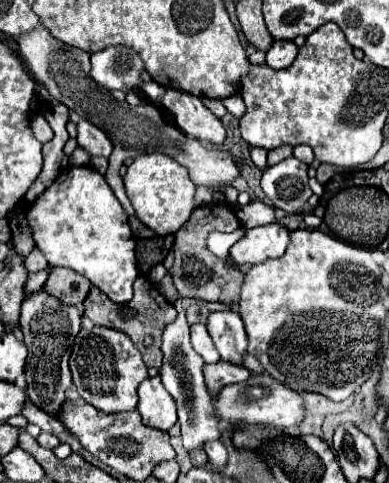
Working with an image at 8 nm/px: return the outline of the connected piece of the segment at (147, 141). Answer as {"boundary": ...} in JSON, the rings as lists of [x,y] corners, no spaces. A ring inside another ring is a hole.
{"boundary":[[[35,27],[33,31],[19,35],[17,43],[19,43],[19,53],[25,65],[31,69],[33,77],[41,81],[57,101],[61,101],[63,105],[67,105],[71,111],[85,117],[93,125],[101,127],[101,131],[105,131],[109,139],[113,141],[113,153],[109,155],[109,169],[105,173],[105,179],[109,187],[113,189],[115,197],[119,199],[119,203],[123,205],[123,209],[127,211],[127,215],[133,215],[133,207],[129,203],[129,197],[125,195],[123,179],[119,177],[119,167],[123,165],[125,159],[135,159],[137,155],[143,155],[143,153],[165,153],[189,169],[189,177],[195,185],[207,187],[211,193],[221,193],[227,185],[231,185],[237,177],[241,177],[239,165],[235,163],[235,157],[229,151],[207,149],[197,139],[185,137],[177,127],[167,125],[161,119],[161,111],[157,105],[143,103],[143,105],[131,107],[129,103],[115,101],[109,89],[95,83],[93,77],[89,75],[87,51],[69,47],[53,39],[53,35],[45,27]]]}

